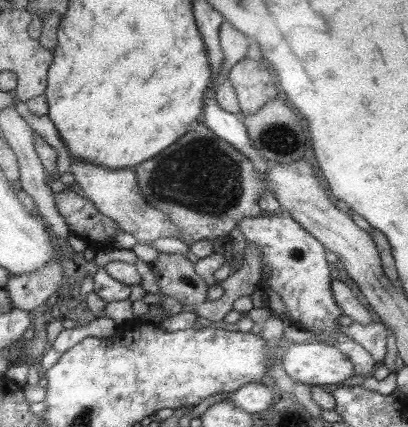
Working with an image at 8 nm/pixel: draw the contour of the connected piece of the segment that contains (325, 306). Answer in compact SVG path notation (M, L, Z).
M282 212L266 218L242 218L235 225L235 229L244 236L245 245L251 245L262 255L259 270L264 272L264 268L268 268L270 277L260 276L259 280L266 284L270 292L276 292L280 296L288 320L296 324L300 330L318 336L320 343L335 347L352 362L354 375L368 374L374 368L370 354L344 335L340 331L340 326L336 324L338 316L342 316L342 311L330 292L330 268L324 260L325 249L322 248L322 244L304 231L294 219L290 219L288 214Z

